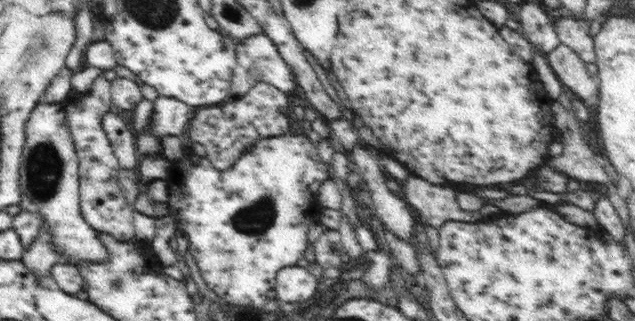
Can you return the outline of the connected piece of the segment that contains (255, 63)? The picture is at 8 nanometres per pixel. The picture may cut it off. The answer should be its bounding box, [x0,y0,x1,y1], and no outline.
[231,33,297,96]

